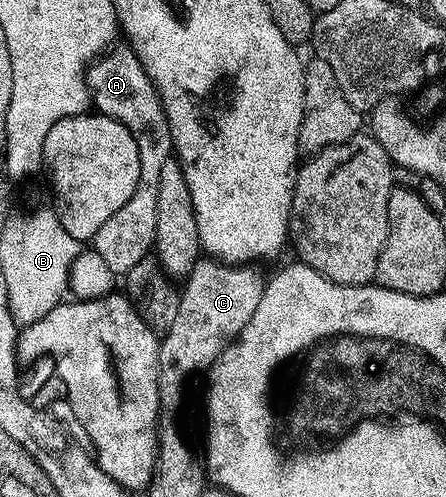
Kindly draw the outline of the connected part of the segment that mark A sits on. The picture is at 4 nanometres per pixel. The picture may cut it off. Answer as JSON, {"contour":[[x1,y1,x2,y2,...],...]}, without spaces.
{"contour":[[115,45,93,59,84,73,93,109,124,124,124,128,132,132,132,140,136,140,136,148,140,152,140,180,136,184,136,192,132,192,132,200,128,200,128,204,124,204,124,208,120,208,116,216,108,216,108,220,104,220,100,227,100,232,96,232,92,239,93,250,106,261,108,268,112,268,115,276,126,275,153,251,158,203,156,192,160,192,160,171,164,160,174,154,174,141,168,128,168,116,164,112,162,97,133,50,129,45,121,45]]}

